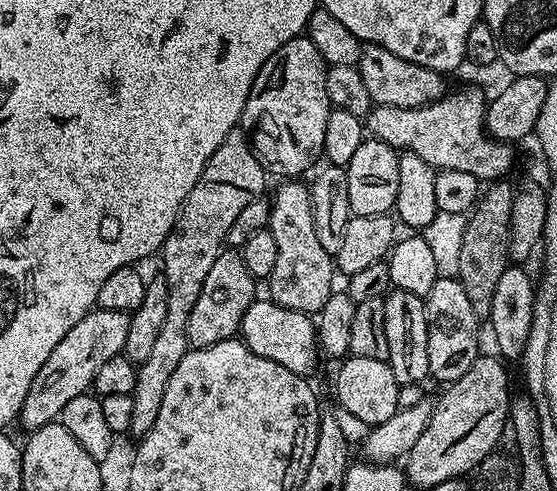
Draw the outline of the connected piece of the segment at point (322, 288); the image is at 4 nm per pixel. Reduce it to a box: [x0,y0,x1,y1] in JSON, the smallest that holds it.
[268,180,335,316]

